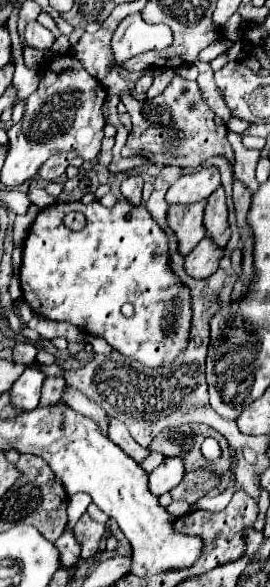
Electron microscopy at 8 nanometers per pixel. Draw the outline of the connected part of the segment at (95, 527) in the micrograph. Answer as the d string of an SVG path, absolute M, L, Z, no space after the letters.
M83 514L79 518L79 522L75 524L73 532L75 532L75 536L77 536L79 544L81 544L81 558L89 558L89 556L93 556L97 552L101 536L105 532L105 526L91 520L87 514Z

